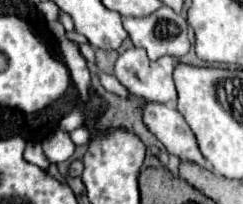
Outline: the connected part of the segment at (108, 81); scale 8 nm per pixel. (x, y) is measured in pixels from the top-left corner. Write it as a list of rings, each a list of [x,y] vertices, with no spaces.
[[[102,73],[102,75],[100,75],[100,81],[102,81],[102,85],[104,85],[106,91],[116,93],[118,97],[124,97],[124,99],[132,99],[130,91],[128,91],[128,89],[126,89],[114,75],[106,75],[106,73]]]

